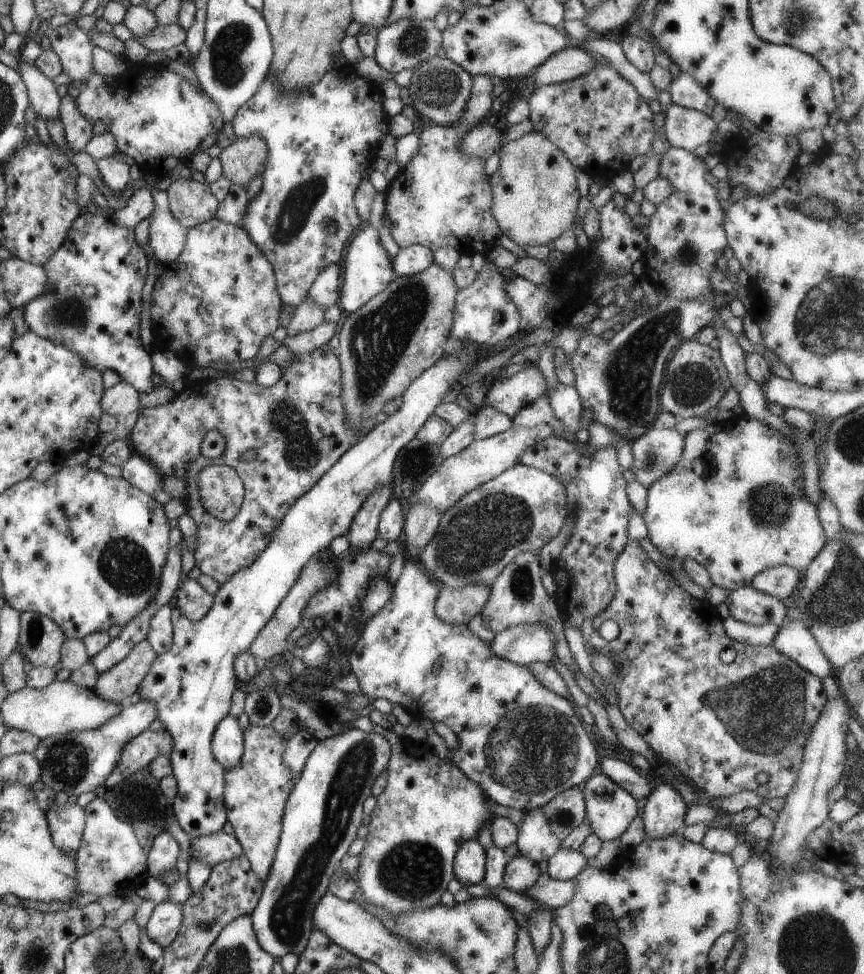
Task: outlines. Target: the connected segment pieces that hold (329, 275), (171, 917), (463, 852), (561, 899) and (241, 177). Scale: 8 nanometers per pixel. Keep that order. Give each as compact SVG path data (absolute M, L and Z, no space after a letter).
M333 263L324 268L318 274L316 280L312 282L310 290L308 290L307 297L314 300L322 308L328 309L338 303L340 297L340 294L338 294L338 288L340 288L340 265L341 263Z
M171 901L162 902L156 905L151 914L148 934L164 950L178 937L183 920L181 905Z
M476 838L464 840L453 861L455 879L464 888L482 883L485 876L486 856L483 846Z
M551 878L544 886L536 886L532 884L524 896L528 896L530 900L541 904L546 904L550 908L558 909L564 906L568 900L572 900L574 894L574 883L571 880L555 880Z
M256 134L237 137L234 144L224 148L219 157L224 178L238 188L246 188L251 180L263 174L266 154L268 148L264 138Z

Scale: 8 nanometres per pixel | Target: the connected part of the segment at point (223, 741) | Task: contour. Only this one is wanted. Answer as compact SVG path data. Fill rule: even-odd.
M228 714L216 726L212 738L211 750L213 758L225 771L234 768L244 754L244 732L237 718Z

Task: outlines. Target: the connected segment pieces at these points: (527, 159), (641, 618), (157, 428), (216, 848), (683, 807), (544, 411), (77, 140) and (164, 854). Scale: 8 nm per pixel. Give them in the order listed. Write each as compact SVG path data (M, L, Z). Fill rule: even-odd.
M534 131L519 140L504 142L497 150L500 156L498 171L489 177L492 186L492 215L502 235L523 249L527 246L546 246L560 234L572 229L581 198L575 176L575 167L564 152Z
M632 540L629 542L629 544L620 552L619 556L616 556L615 566L614 566L614 576L615 576L615 582L616 582L616 595L614 596L614 599L612 602L610 602L610 605L598 614L595 618L592 618L592 622L594 623L594 632L590 635L590 638L587 641L587 644L591 646L591 649L595 649L593 652L595 654L590 654L591 656L594 656L596 654L602 654L605 657L607 657L611 662L614 663L614 668L622 674L620 678L621 686L620 690L618 691L618 706L620 707L620 712L622 713L622 716L624 719L626 719L626 722L628 725L631 726L633 730L635 730L642 738L643 740L648 743L652 749L654 749L655 752L655 758L656 763L663 766L667 771L670 771L672 774L678 774L683 778L686 778L688 782L692 782L693 786L696 786L703 795L707 795L709 798L712 798L713 800L719 800L726 797L733 796L734 794L739 794L740 792L743 792L744 790L750 790L751 792L756 792L756 794L760 794L762 798L766 798L766 801L768 802L771 799L774 798L785 798L792 792L792 786L795 786L796 784L796 778L798 778L798 772L800 772L800 766L802 766L802 762L804 762L804 748L806 746L806 742L808 742L808 738L810 738L812 734L812 728L814 728L814 724L820 720L820 714L822 714L822 710L824 710L824 706L826 706L827 698L826 698L826 692L824 690L823 686L823 680L820 680L820 678L816 678L814 675L810 675L807 671L804 671L800 666L793 662L788 656L785 656L784 654L781 654L774 648L774 646L771 645L748 645L742 642L737 642L736 640L733 640L732 638L728 637L728 634L725 634L725 629L723 626L723 620L724 620L724 612L723 609L717 608L715 606L712 606L709 601L702 601L700 599L694 598L694 596L691 596L686 590L683 590L683 588L680 586L679 582L676 581L673 576L670 573L667 573L664 569L660 569L651 559L650 556L644 551L644 548L640 546L640 541L638 540ZM604 620L614 620L619 624L620 627L620 635L615 641L607 642L600 636L598 630L600 628L600 625ZM733 648L736 651L736 658L734 658L734 662L730 662L730 664L724 664L722 660L720 659L720 653L726 649Z
M324 344L324 346L320 346L317 350L310 352L308 354L302 354L302 356L294 355L294 360L292 360L292 364L288 366L288 368L283 369L282 378L274 384L274 386L270 386L270 388L265 388L264 386L257 384L255 381L253 382L244 382L241 380L236 380L234 377L223 377L223 378L214 378L214 380L210 381L194 381L190 382L186 385L182 392L178 393L174 399L170 400L170 402L147 408L140 408L137 413L136 424L132 428L131 436L128 437L130 439L132 445L133 452L140 452L140 454L144 454L144 457L148 458L149 462L152 462L153 466L156 466L158 472L163 474L163 477L168 476L176 476L176 478L182 478L182 480L186 480L186 494L188 494L188 498L184 503L187 505L187 516L190 518L194 518L194 522L196 522L196 526L198 526L198 532L196 532L196 548L194 548L194 558L196 559L196 567L202 571L202 574L208 575L212 577L219 585L225 584L231 577L232 574L238 572L242 568L248 568L248 566L252 566L252 562L264 552L266 548L268 548L268 544L272 542L272 534L275 534L278 526L280 526L280 522L284 520L284 516L306 492L309 492L324 474L340 460L342 454L351 448L355 443L358 442L358 438L362 436L362 426L358 426L358 428L352 428L352 424L348 422L348 418L346 418L346 410L344 410L344 402L342 402L342 372L340 367L340 362L336 357L336 354L332 352L330 346L328 344ZM209 431L217 431L222 434L222 437L227 440L227 445L220 454L220 456L214 459L208 459L202 456L201 452L201 443L202 440L206 437L206 434ZM250 448L254 448L256 450L256 458L254 460L240 460L240 456L242 456L242 452L244 450L250 450ZM210 465L227 465L231 467L233 470L236 470L236 473L240 476L240 479L243 482L244 486L244 502L242 502L242 508L240 508L240 512L236 514L235 518L232 518L230 521L220 521L214 518L207 510L202 506L200 502L200 498L198 497L198 474L202 471L202 468Z
M222 830L191 839L192 856L204 864L221 864L242 856L244 850L234 835L225 834Z
M665 780L645 800L643 820L647 839L668 838L682 831L689 806L677 789Z
M548 394L540 396L531 404L522 408L516 417L512 418L512 427L522 426L524 428L534 427L538 424L550 424L553 427L553 434L561 439L568 430L562 425L560 420L557 420L552 412Z
M64 96L60 102L60 117L64 124L64 138L70 152L83 152L86 144L94 137L94 122L76 108L76 98Z
M164 831L154 838L147 858L147 876L159 879L176 868L180 844L170 832Z

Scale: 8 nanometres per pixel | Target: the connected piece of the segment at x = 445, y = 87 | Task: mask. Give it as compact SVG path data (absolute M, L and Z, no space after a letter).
M435 56L434 58L414 67L412 79L408 84L409 102L420 115L436 122L438 126L452 126L464 114L468 98L472 94L474 78L458 64Z

